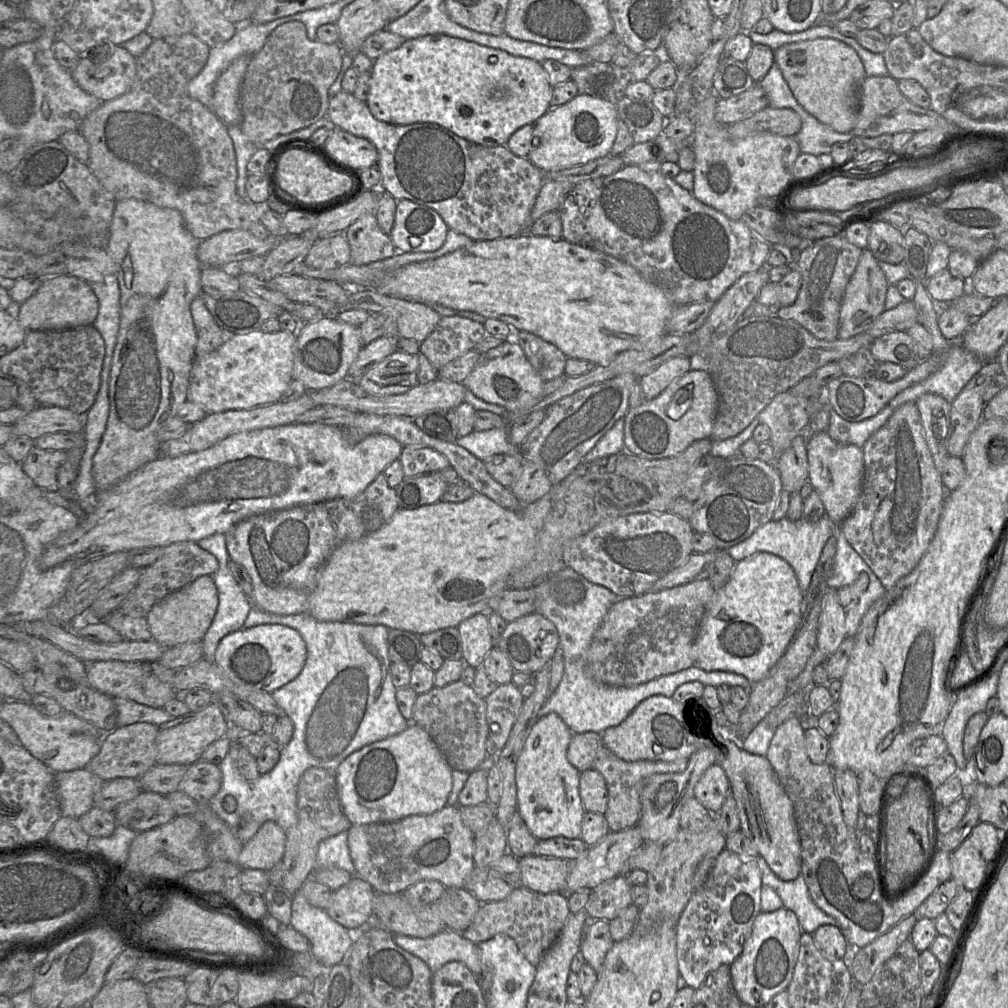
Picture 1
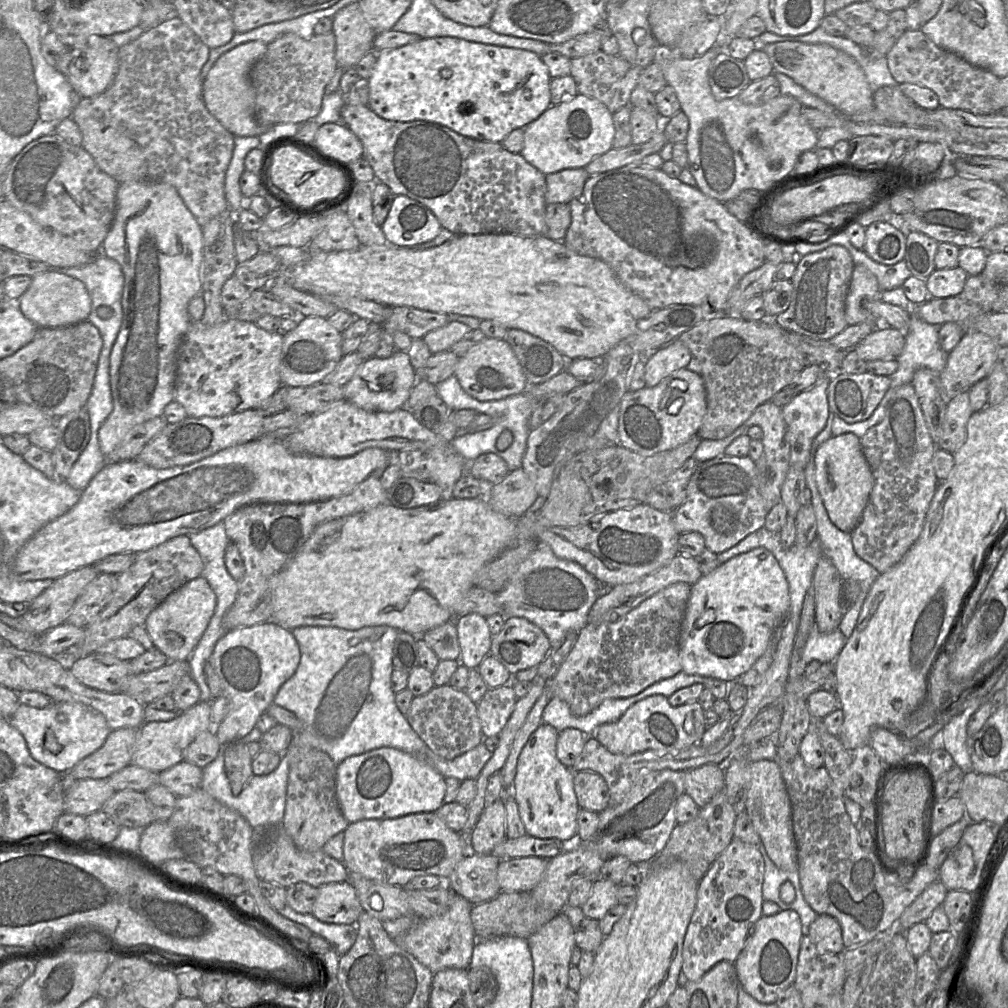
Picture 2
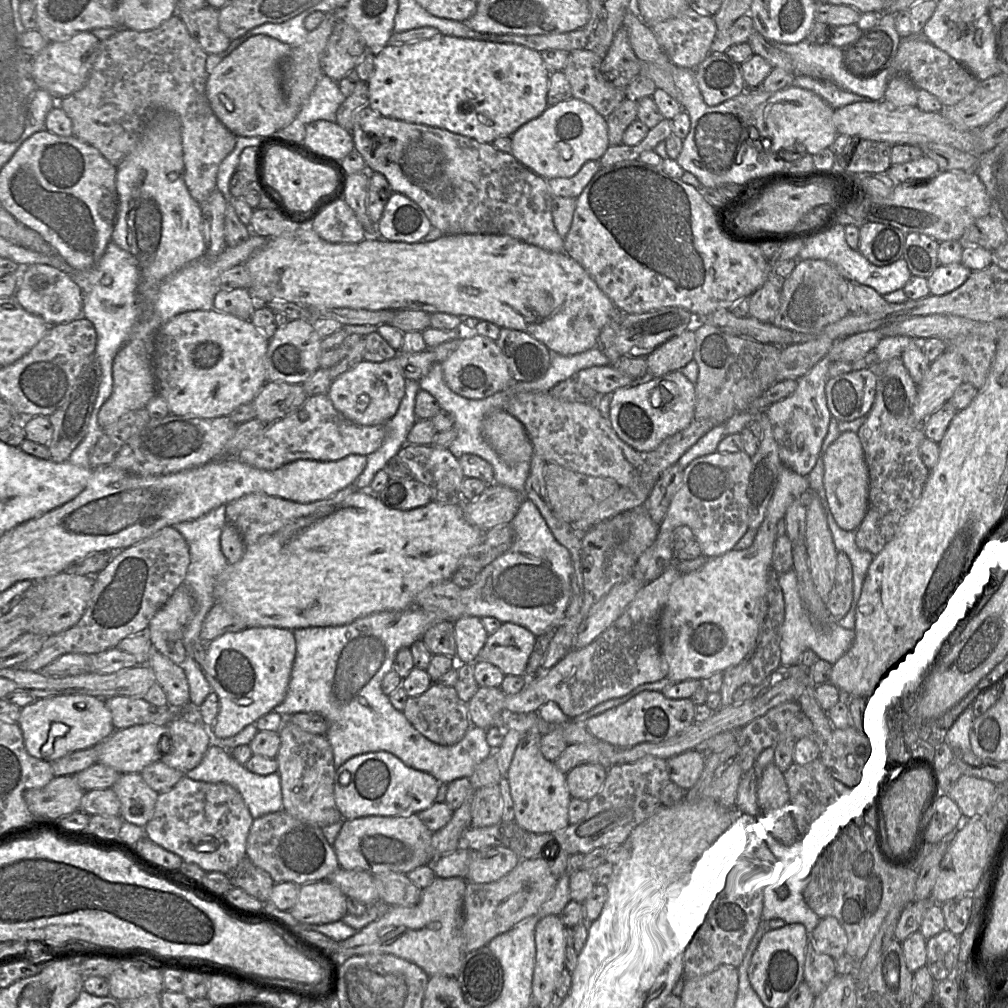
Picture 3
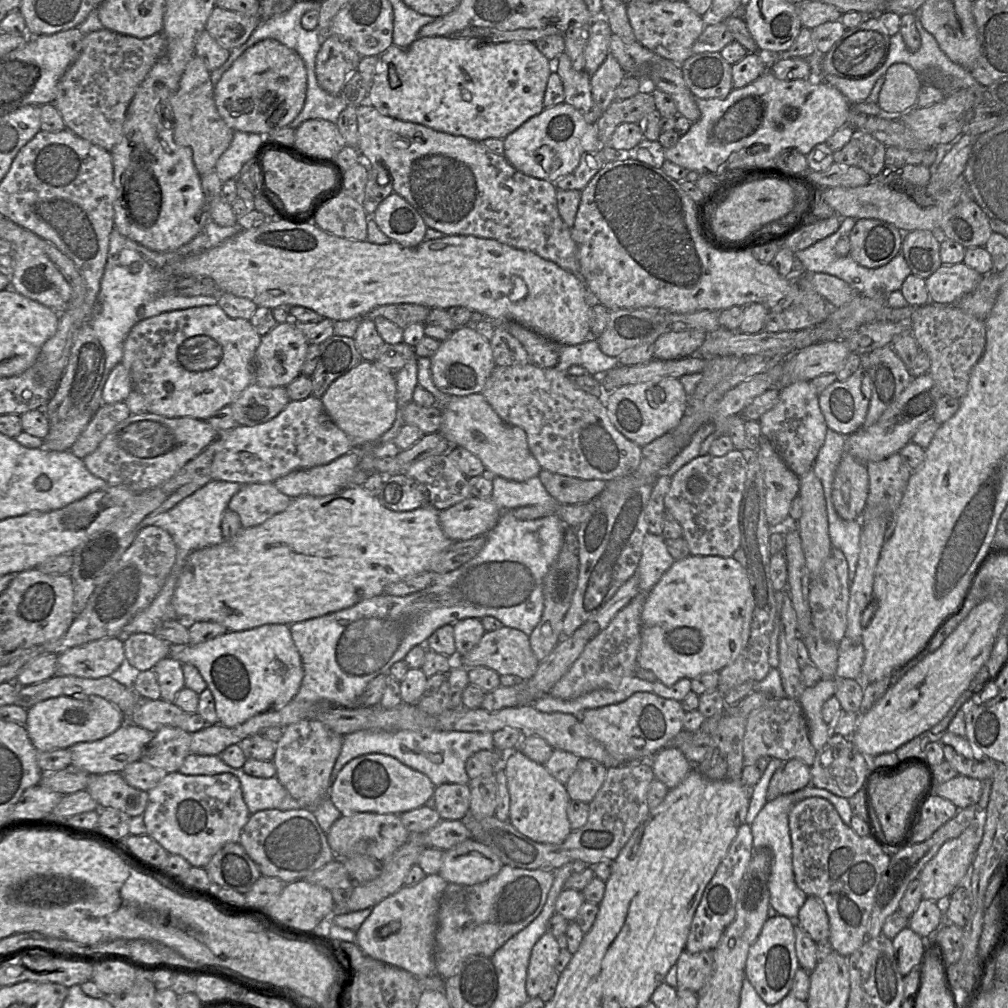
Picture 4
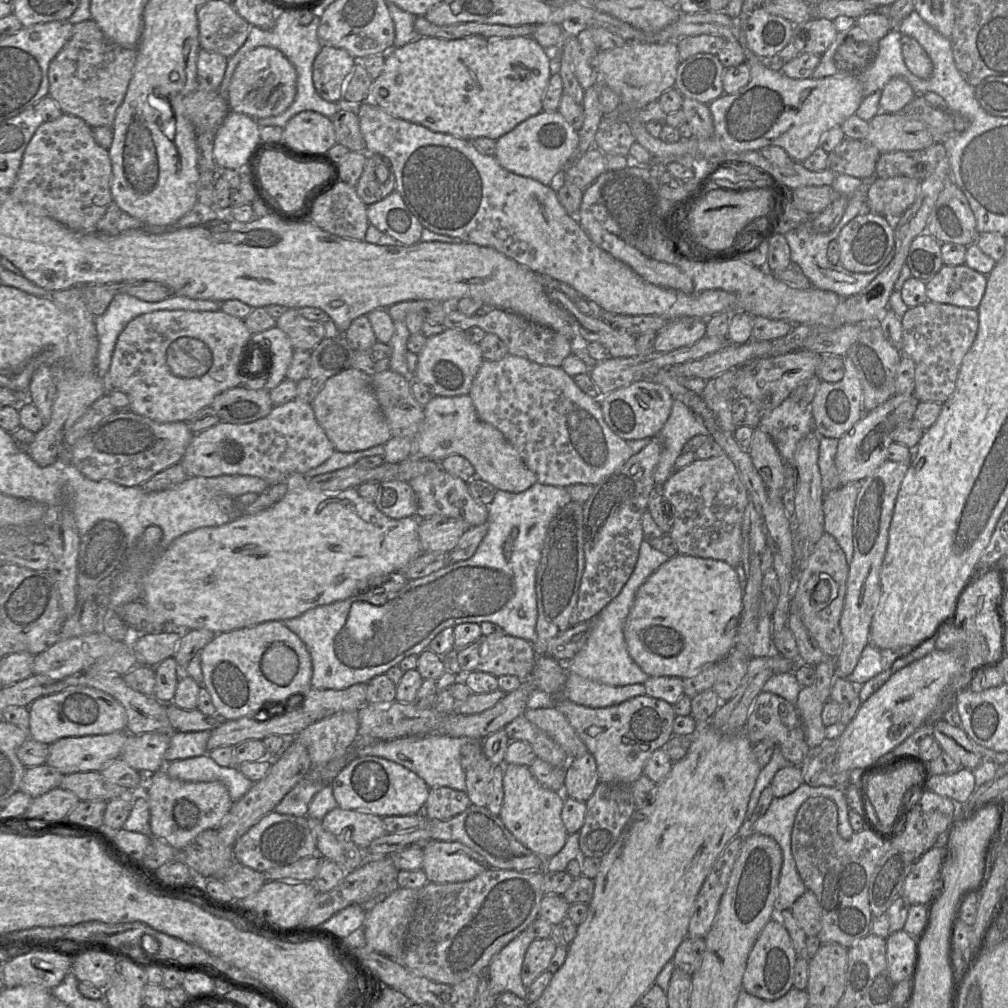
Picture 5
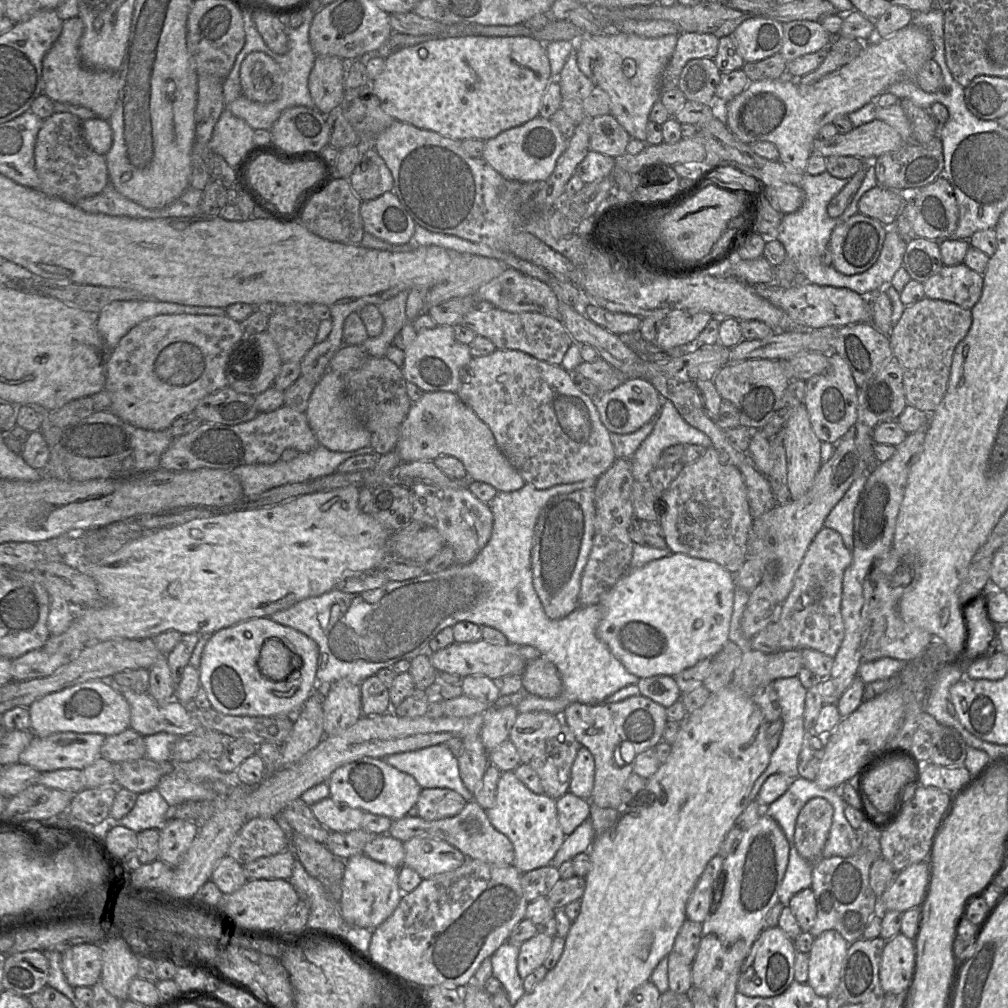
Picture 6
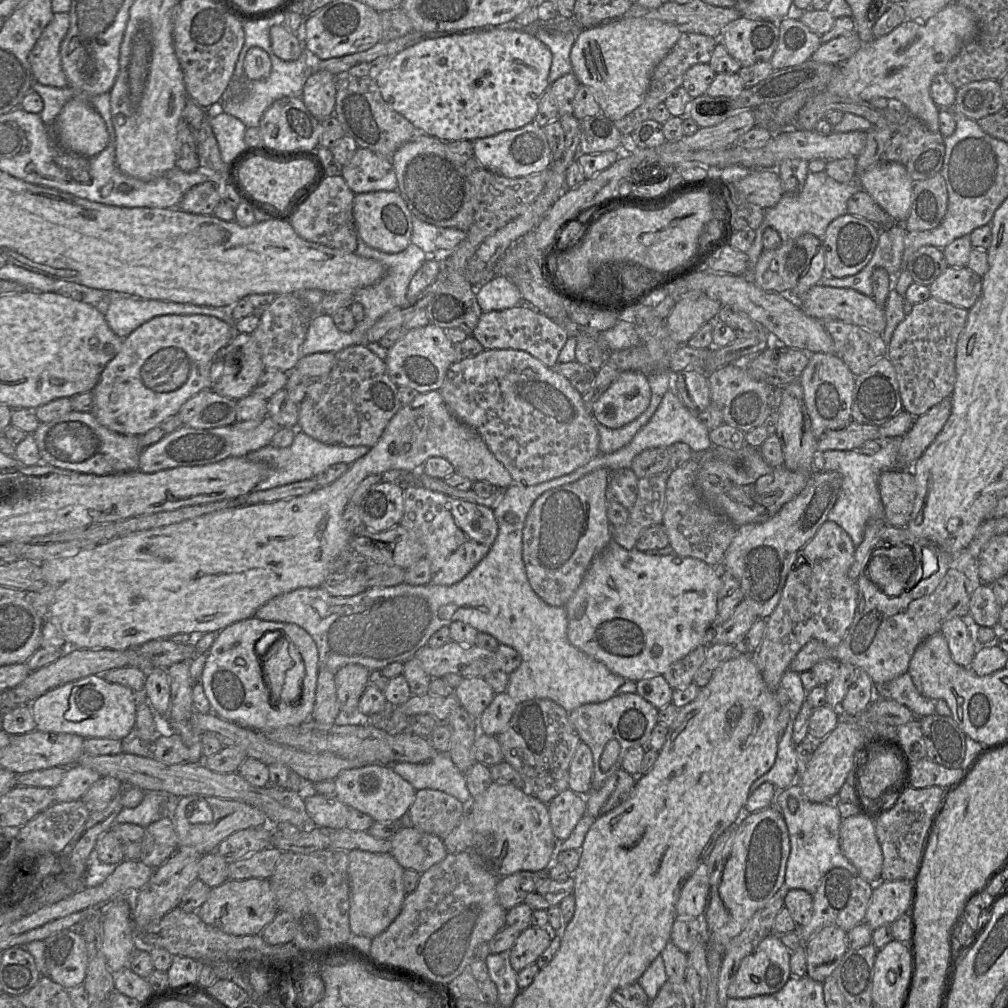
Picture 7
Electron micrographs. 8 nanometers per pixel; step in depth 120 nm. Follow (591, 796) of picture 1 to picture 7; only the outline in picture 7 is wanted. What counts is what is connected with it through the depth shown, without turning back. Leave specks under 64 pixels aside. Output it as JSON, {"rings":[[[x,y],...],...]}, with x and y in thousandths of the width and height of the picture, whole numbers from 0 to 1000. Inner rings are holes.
{"rings":[[[576,735],[565,757],[563,782],[575,790],[581,790],[586,785],[588,765],[587,746],[585,742]]]}

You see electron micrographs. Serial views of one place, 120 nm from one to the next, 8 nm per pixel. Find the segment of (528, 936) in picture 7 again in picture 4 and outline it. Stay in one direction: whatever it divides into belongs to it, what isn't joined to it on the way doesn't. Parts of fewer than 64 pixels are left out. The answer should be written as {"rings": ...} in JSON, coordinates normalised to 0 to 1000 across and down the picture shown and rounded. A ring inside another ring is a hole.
{"rings":[[[539,927],[530,937],[523,960],[522,985],[525,990],[534,989],[546,968],[551,964],[555,938],[550,929]]]}

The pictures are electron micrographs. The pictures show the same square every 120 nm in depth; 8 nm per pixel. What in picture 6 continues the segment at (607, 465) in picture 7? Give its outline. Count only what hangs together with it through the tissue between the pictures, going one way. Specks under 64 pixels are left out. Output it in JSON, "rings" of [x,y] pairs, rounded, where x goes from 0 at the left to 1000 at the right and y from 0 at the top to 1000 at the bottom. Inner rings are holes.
{"rings":[[[657,396],[647,429],[624,455],[629,475],[643,476],[645,468],[653,462],[657,447],[671,440],[688,440],[702,444],[705,443],[705,437],[682,420],[665,397]]]}

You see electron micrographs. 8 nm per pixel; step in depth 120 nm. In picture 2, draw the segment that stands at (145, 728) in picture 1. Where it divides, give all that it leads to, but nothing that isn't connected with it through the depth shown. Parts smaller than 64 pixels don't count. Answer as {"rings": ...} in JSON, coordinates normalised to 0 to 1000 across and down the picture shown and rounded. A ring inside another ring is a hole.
{"rings":[[[137,722],[111,724],[103,738],[76,757],[67,769],[71,774],[107,773],[130,758]]]}

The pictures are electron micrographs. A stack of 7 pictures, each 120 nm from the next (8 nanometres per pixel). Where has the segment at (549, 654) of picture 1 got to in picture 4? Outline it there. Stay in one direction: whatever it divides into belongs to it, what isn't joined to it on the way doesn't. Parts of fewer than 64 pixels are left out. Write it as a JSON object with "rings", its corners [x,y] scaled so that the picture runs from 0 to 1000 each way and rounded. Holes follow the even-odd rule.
{"rings":[[[498,621],[495,625],[481,627],[476,637],[459,651],[453,652],[455,660],[463,664],[482,662],[497,670],[511,670],[523,676],[533,666],[535,656],[527,645],[525,632],[518,626]]]}

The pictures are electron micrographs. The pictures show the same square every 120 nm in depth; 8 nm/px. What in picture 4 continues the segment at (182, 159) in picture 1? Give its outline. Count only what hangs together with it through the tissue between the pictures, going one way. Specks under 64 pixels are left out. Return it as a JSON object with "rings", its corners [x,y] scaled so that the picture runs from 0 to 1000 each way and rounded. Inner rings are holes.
{"rings":[[[105,28],[85,34],[77,58],[57,85],[54,103],[65,127],[110,151],[121,137],[125,112],[137,85],[165,49],[166,40],[161,32],[145,38],[135,38]],[[191,56],[186,63],[177,88],[169,93],[168,104],[173,122],[173,140],[190,148],[191,161],[198,175],[212,169],[215,159],[228,145],[232,129],[215,109],[208,71],[196,56]]]}

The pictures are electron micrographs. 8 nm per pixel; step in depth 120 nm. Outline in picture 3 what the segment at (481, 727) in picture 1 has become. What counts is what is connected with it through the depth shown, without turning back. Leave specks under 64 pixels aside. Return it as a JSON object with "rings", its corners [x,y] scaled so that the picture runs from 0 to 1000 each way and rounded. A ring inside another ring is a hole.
{"rings":[[[430,678],[424,686],[415,690],[405,691],[399,705],[405,715],[427,735],[446,740],[458,734],[467,721],[463,697],[459,696],[450,682]]]}

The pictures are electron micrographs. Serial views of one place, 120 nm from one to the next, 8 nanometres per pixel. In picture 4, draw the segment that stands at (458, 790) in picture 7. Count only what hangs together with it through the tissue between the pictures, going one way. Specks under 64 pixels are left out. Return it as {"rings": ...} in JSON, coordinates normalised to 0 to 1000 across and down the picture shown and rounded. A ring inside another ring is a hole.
{"rings":[[[428,723],[371,725],[356,724],[340,730],[338,746],[328,767],[330,777],[338,763],[349,753],[363,748],[387,749],[401,759],[422,768],[432,780],[438,778],[464,779],[461,763],[463,753],[476,744],[490,744],[489,727],[436,725]]]}

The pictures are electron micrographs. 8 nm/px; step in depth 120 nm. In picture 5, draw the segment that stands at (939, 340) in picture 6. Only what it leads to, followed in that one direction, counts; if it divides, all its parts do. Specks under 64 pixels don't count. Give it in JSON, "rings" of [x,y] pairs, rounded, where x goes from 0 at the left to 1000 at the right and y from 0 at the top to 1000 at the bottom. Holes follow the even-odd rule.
{"rings":[[[920,299],[900,308],[895,314],[895,352],[903,354],[908,360],[906,391],[913,399],[926,398],[936,400],[946,389],[952,362],[968,335],[970,323],[971,312],[970,308],[966,306]]]}

